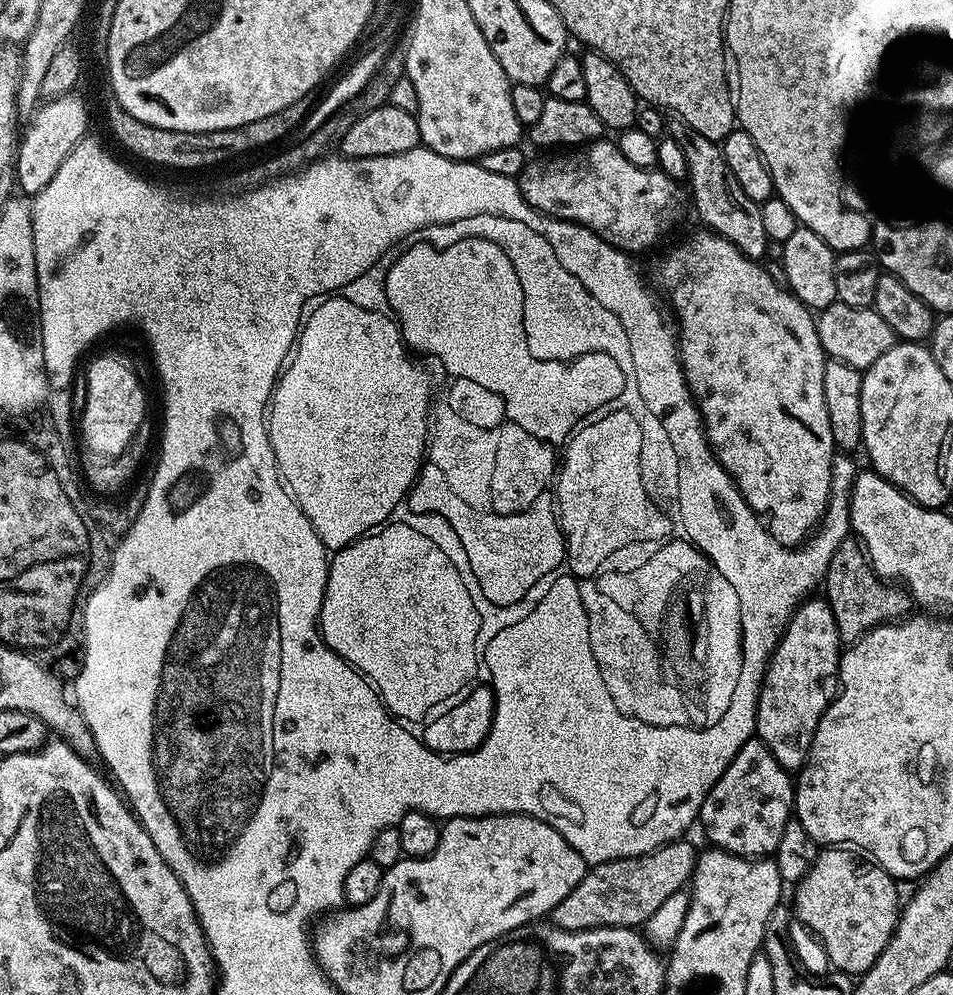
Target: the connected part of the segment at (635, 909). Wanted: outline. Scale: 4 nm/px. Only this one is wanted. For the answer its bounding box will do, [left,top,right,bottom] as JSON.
[551,838,698,932]

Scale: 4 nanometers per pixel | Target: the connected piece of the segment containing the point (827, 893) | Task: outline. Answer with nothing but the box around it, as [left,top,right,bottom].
[794,846,902,978]

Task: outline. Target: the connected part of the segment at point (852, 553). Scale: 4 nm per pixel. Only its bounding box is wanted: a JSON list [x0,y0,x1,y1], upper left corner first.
[822,538,914,642]

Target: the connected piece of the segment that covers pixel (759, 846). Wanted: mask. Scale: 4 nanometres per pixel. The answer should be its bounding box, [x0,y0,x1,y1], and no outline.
[698,740,794,858]

